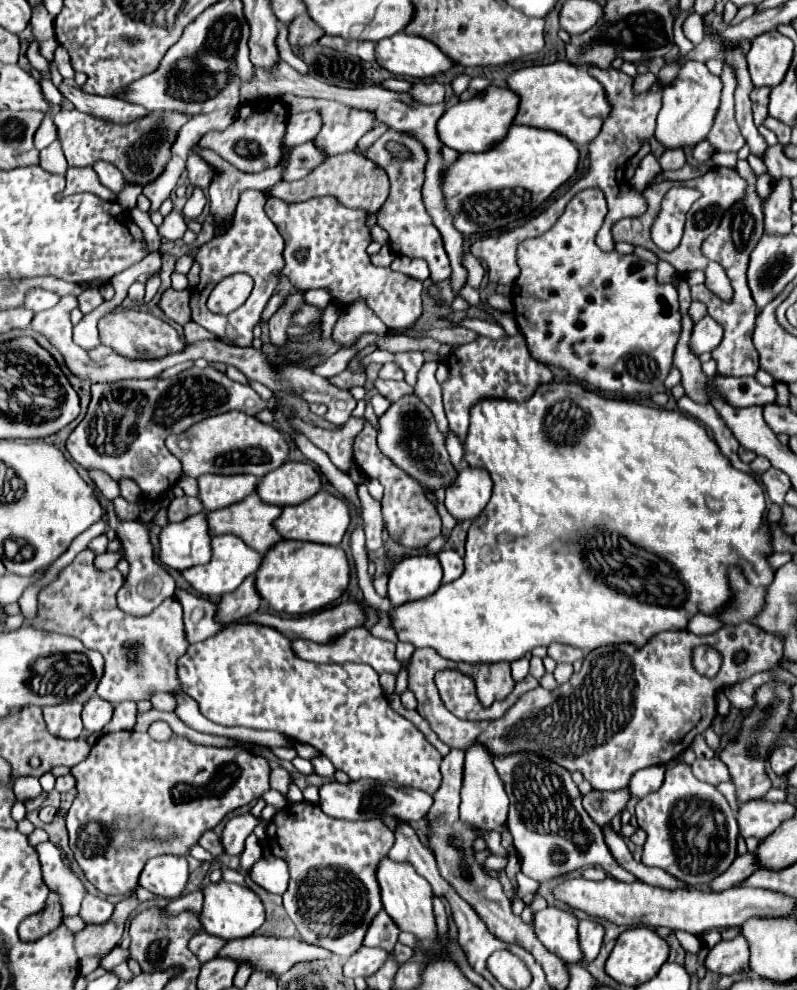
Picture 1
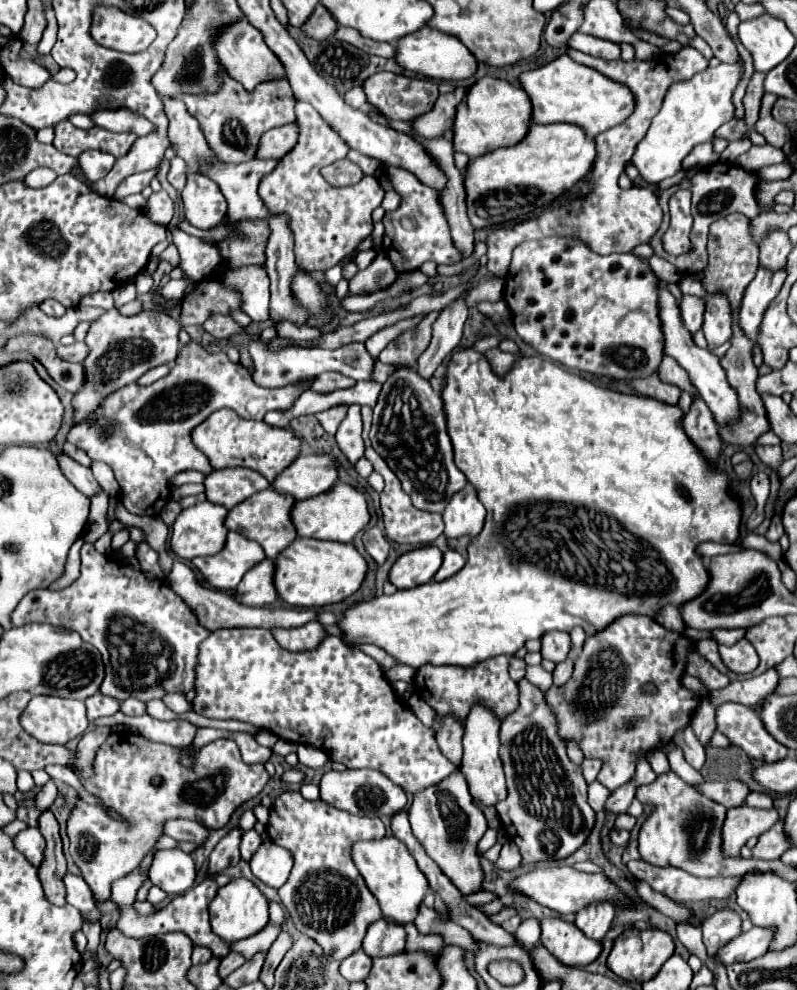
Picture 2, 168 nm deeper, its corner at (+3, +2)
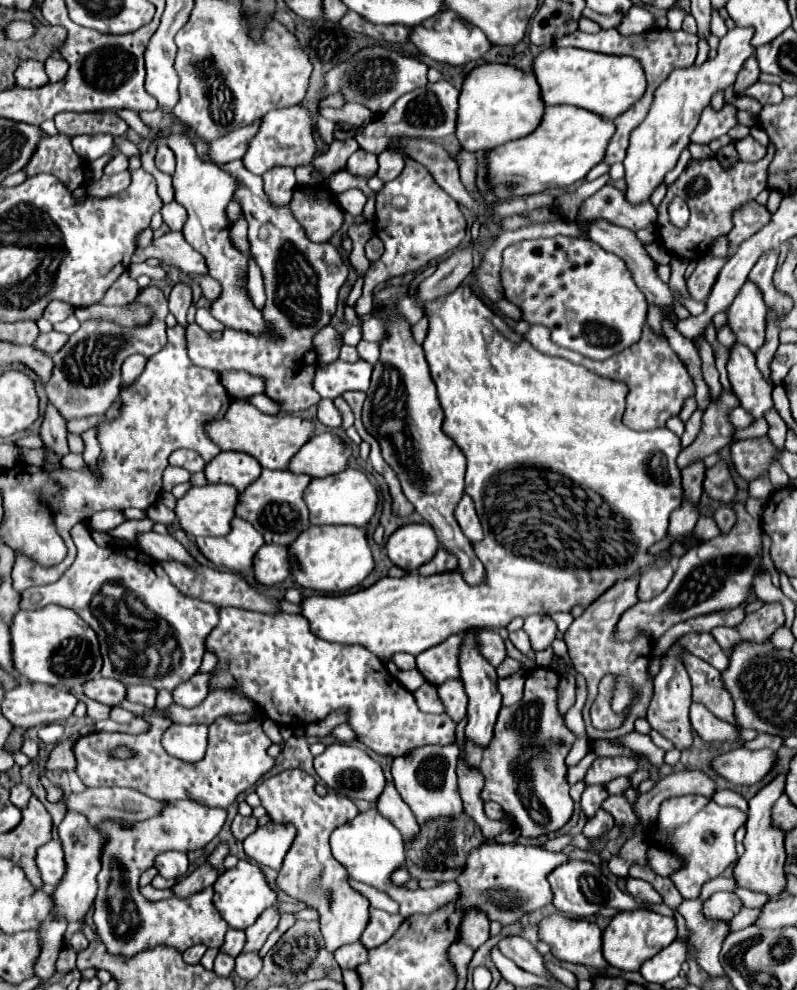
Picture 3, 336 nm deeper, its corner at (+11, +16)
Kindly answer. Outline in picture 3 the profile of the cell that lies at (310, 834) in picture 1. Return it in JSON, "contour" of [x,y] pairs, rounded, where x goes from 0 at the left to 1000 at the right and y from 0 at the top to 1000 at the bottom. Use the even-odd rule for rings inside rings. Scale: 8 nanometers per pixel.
{"contour":[[[375,776],[355,778],[353,782],[335,786],[322,794],[320,800],[325,802],[327,814],[335,818],[343,830],[365,830],[370,836],[375,836],[373,846],[360,861],[355,877],[348,885],[348,895],[365,907],[373,907],[375,911],[383,911],[388,917],[400,921],[403,941],[413,962],[420,962],[430,954],[448,952],[463,931],[463,909],[435,893],[433,877],[428,877],[428,873],[423,873],[413,861],[415,840],[423,834],[443,828],[443,824],[450,820],[448,814],[438,806],[423,804],[418,800],[403,806],[395,800],[395,786]]]}

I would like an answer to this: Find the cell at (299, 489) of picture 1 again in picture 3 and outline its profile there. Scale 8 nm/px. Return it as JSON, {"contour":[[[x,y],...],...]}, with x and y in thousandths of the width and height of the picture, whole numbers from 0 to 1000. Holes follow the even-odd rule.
{"contour":[[[413,436],[393,440],[378,457],[363,467],[363,475],[373,479],[388,479],[393,483],[405,483],[423,479],[435,473],[440,463],[440,451],[435,451],[425,440]]]}

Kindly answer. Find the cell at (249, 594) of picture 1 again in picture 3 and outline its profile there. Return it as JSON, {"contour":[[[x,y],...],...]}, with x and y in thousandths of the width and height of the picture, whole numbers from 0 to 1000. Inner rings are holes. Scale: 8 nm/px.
{"contour":[[[330,549],[320,566],[320,584],[332,592],[343,592],[365,582],[363,554],[348,549]]]}

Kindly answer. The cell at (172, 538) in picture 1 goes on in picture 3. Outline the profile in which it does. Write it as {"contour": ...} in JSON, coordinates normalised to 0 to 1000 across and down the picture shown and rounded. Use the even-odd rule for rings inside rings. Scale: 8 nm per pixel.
{"contour":[[[257,489],[242,491],[227,505],[222,505],[220,519],[225,531],[242,541],[282,541],[290,537],[290,525],[295,523],[295,511],[300,507],[297,493],[287,489]]]}

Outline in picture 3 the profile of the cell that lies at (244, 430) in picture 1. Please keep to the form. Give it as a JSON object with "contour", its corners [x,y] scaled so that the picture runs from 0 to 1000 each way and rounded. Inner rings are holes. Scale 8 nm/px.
{"contour":[[[292,404],[282,422],[267,428],[260,428],[262,442],[280,455],[300,455],[317,461],[330,473],[338,475],[360,475],[365,463],[375,453],[393,440],[395,428],[390,424],[368,420],[368,418],[330,418],[307,404]]]}

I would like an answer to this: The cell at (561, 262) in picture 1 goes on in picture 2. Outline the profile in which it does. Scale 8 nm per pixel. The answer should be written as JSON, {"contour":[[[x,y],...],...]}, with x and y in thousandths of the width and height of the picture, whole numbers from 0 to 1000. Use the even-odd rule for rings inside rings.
{"contour":[[[689,238],[656,244],[644,253],[631,303],[644,317],[644,329],[654,343],[684,362],[729,376],[757,378],[772,384],[797,384],[824,376],[832,364],[834,339],[827,321],[824,287],[827,281],[819,277],[814,267],[794,257],[754,259],[729,240]]]}

